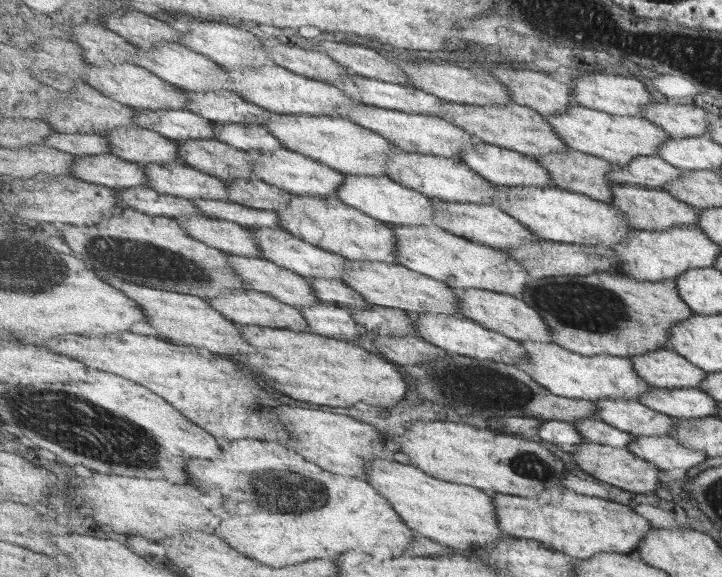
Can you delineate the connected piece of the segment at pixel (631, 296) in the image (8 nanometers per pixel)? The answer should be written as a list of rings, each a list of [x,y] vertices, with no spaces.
[[[615,272],[532,278],[522,299],[543,316],[555,343],[587,356],[608,354],[632,358],[663,349],[669,329],[693,313],[679,298],[671,279],[638,281]]]

